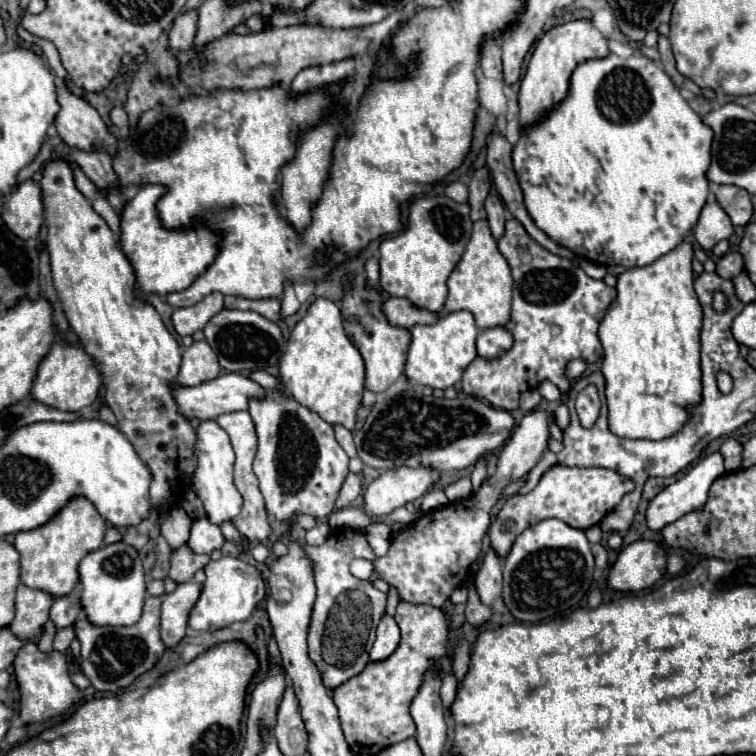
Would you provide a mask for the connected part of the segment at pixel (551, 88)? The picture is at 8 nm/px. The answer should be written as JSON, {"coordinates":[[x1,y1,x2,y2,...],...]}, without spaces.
{"coordinates":[[574,19,562,25,552,27,544,33,544,37,538,41,532,59,528,63,526,75,522,79,520,87,520,125,532,125,540,121,550,109,554,109,568,93,570,87,570,75,576,65,588,61,588,59,602,59,608,57,608,37,602,35,590,19]]}

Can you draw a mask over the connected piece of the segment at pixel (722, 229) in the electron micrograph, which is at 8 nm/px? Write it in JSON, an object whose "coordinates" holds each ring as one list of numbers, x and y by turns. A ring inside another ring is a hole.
{"coordinates":[[718,201,706,203,706,207,700,213,698,225,694,229,694,235,700,247,710,251,718,241,728,239,732,233,734,233,734,225,726,215,726,211,718,205]]}

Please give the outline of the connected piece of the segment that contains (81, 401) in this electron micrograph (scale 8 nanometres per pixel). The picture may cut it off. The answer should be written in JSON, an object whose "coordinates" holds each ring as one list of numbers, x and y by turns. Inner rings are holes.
{"coordinates":[[56,341,38,367,38,375,32,387,32,397,44,405,62,409,62,411,80,411,92,405,102,387,102,375,94,359,84,351,82,345,72,345,68,341]]}

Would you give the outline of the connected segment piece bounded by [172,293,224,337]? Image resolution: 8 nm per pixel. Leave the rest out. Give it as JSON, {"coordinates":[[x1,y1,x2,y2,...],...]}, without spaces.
{"coordinates":[[210,293,196,305,190,305,184,309,174,309,172,321,174,321,176,331,184,337,184,335,192,335,194,331,202,329,206,325,206,321,210,321,210,317,214,317,214,313,220,313,222,309,224,309,224,295]]}

